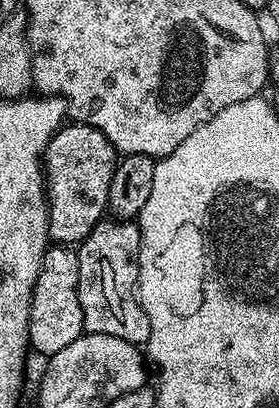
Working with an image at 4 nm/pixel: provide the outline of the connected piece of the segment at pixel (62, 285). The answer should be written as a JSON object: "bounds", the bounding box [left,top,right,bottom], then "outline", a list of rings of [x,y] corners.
{"bounds":[30,244,83,356],"outline":[[[66,244],[47,245],[40,272],[36,276],[30,305],[30,346],[33,353],[35,350],[43,356],[55,354],[60,352],[60,348],[68,348],[72,340],[83,334],[82,309],[78,295],[79,280],[80,264],[77,249]]]}

